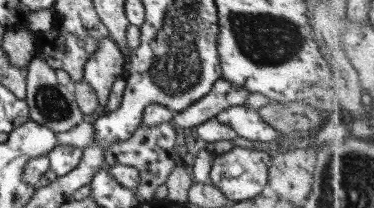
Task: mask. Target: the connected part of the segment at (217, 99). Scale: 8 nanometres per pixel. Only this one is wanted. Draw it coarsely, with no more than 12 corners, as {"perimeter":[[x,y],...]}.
{"perimeter":[[220,77],[206,95],[174,114],[182,128],[200,125],[227,107],[241,105],[250,91]]}

